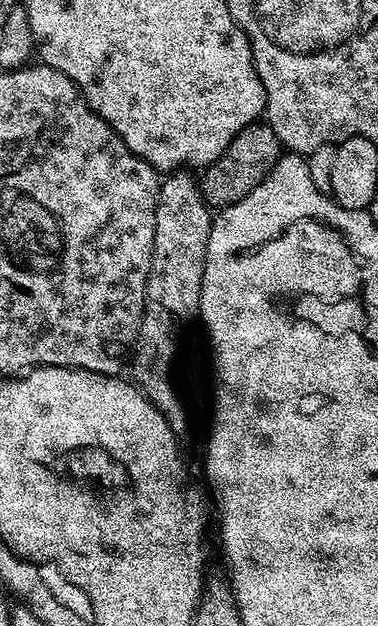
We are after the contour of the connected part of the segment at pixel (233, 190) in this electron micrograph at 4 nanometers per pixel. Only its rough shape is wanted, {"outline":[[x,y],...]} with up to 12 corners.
{"outline":[[269,123],[244,127],[201,170],[202,198],[235,205],[282,152]]}

